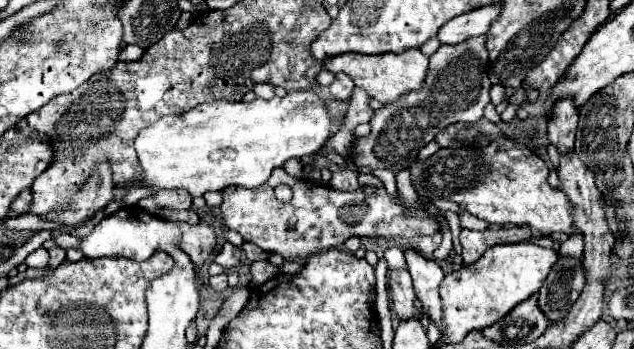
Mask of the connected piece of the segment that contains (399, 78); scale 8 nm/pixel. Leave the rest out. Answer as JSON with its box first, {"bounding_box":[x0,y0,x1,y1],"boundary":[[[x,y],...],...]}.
{"bounding_box":[324,48,428,104],"boundary":[[[418,48],[404,50],[400,54],[388,52],[388,54],[378,54],[378,56],[366,56],[366,54],[338,54],[332,58],[324,60],[324,66],[328,72],[338,74],[344,72],[348,74],[356,86],[364,88],[366,94],[374,100],[380,100],[382,104],[398,100],[404,92],[418,90],[426,78],[428,70],[428,56],[424,56]]]}

